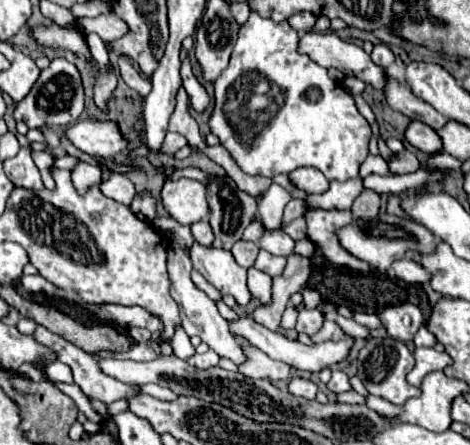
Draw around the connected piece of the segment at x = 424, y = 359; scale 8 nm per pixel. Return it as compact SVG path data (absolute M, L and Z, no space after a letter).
M417 347L413 351L413 355L415 355L415 367L407 375L407 381L415 387L421 385L421 381L427 373L443 371L447 365L453 363L453 359L447 353L439 353L435 349L427 349L427 347Z

